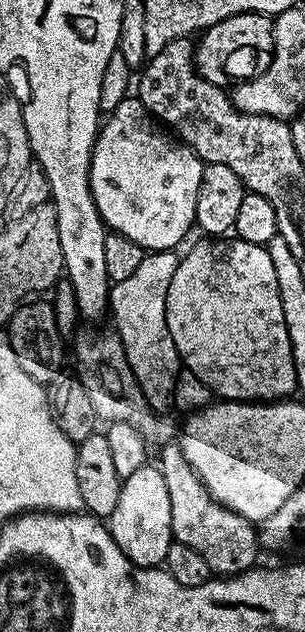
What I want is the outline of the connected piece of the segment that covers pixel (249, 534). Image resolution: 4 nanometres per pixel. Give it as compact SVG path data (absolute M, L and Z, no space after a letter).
M171 443L164 447L163 458L157 461L157 466L165 477L169 491L174 540L185 543L185 547L193 547L193 551L197 551L197 555L209 563L212 574L230 575L252 568L258 562L255 560L259 557L259 541L261 542L253 522L229 511L211 498L193 467L189 467L178 444Z

